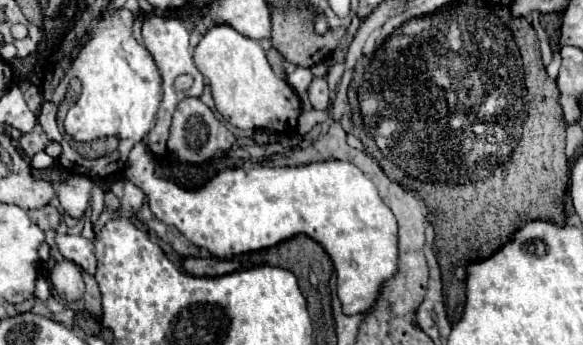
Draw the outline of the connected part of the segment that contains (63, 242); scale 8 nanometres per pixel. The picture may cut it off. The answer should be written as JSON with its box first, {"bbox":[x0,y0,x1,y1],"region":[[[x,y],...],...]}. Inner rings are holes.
{"bbox":[55,234,97,274],"region":[[[55,234],[55,246],[59,248],[59,252],[75,262],[77,266],[81,266],[85,272],[95,274],[97,270],[97,258],[95,258],[95,246],[91,240],[83,238],[83,236],[71,236],[71,234]]]}

